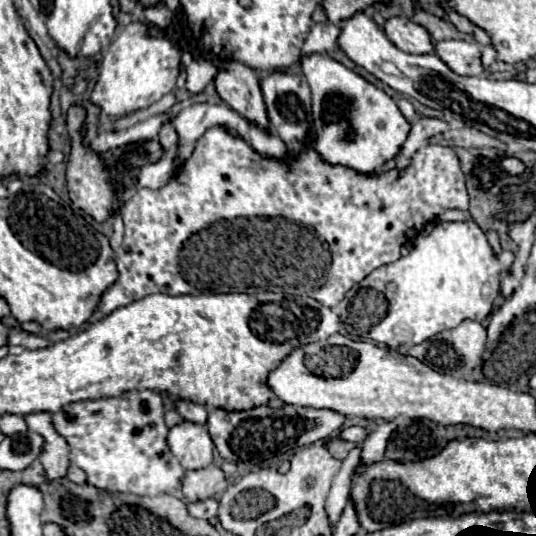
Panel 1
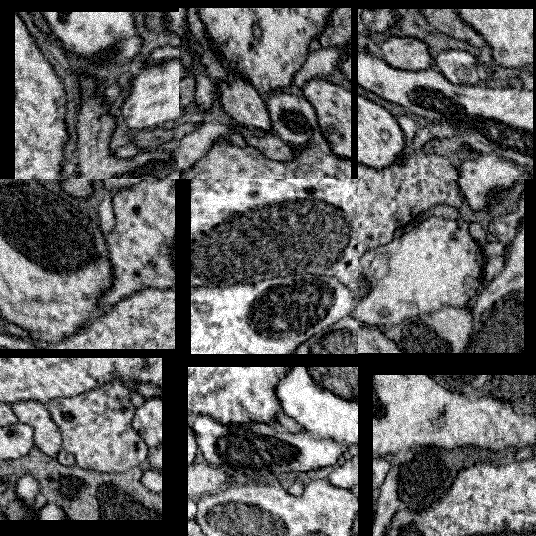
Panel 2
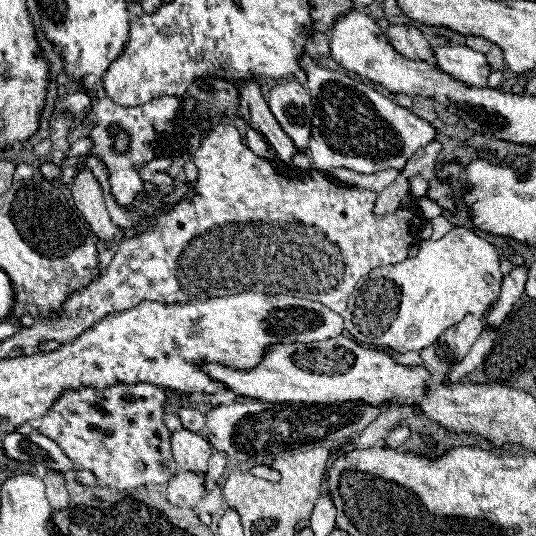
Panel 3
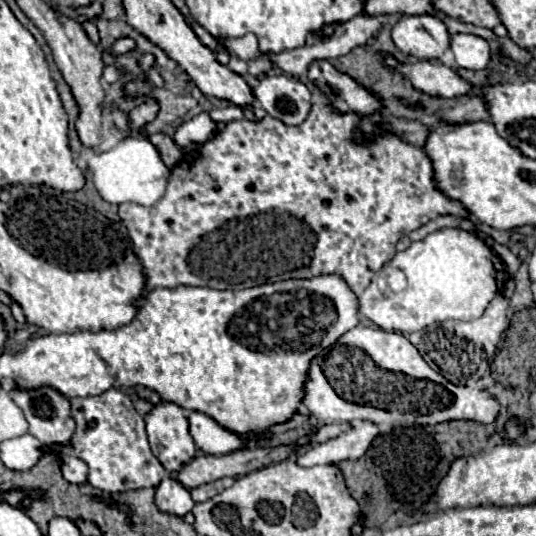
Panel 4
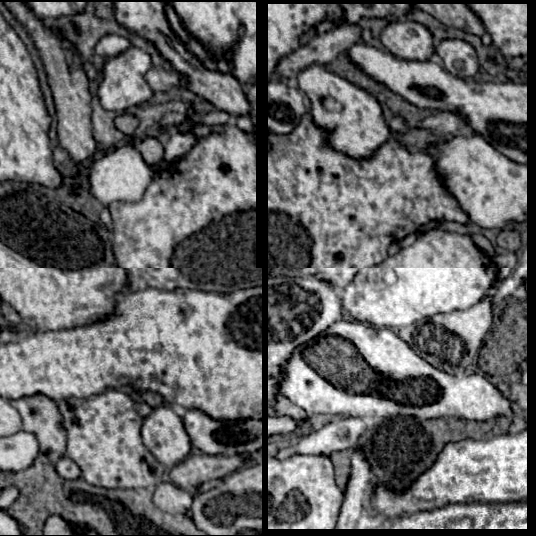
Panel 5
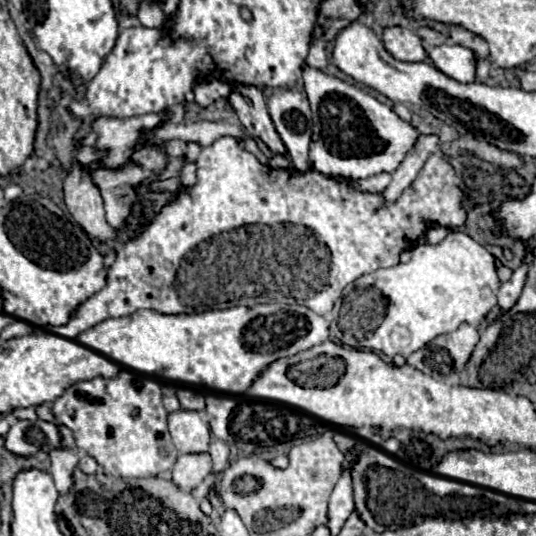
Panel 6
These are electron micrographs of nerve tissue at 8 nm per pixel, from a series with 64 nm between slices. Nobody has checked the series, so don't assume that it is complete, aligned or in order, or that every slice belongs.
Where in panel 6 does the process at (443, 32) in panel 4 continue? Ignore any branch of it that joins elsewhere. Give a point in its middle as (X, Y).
(399, 42)

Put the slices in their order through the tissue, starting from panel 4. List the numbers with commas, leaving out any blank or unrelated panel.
4, 5, 2, 1, 6, 3

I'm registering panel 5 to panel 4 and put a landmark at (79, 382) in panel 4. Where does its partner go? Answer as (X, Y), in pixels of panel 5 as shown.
(73, 380)

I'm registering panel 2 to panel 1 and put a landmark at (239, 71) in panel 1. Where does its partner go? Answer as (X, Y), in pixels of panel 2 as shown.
(249, 93)

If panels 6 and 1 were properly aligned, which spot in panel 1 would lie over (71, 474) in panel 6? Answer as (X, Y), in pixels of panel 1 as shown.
(60, 484)

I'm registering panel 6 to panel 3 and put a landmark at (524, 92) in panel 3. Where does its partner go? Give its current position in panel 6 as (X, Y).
(511, 91)

